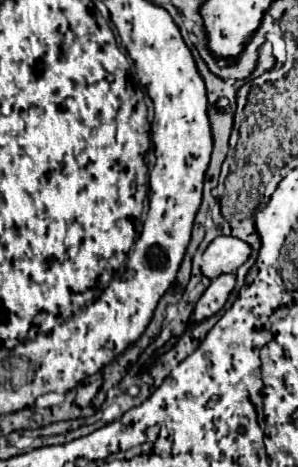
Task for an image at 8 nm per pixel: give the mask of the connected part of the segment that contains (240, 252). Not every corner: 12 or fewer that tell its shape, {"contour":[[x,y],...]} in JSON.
{"contour":[[217,237],[203,253],[201,271],[215,279],[251,255],[237,237]]}

